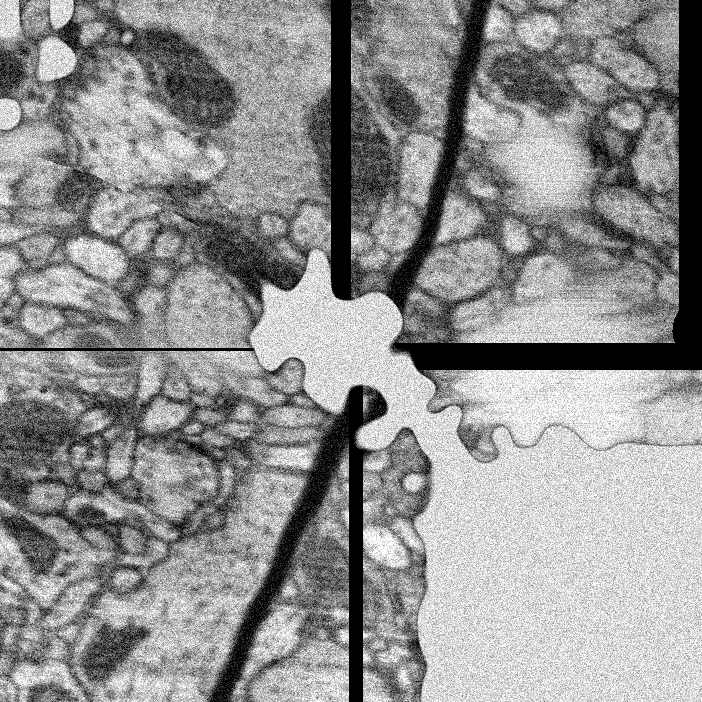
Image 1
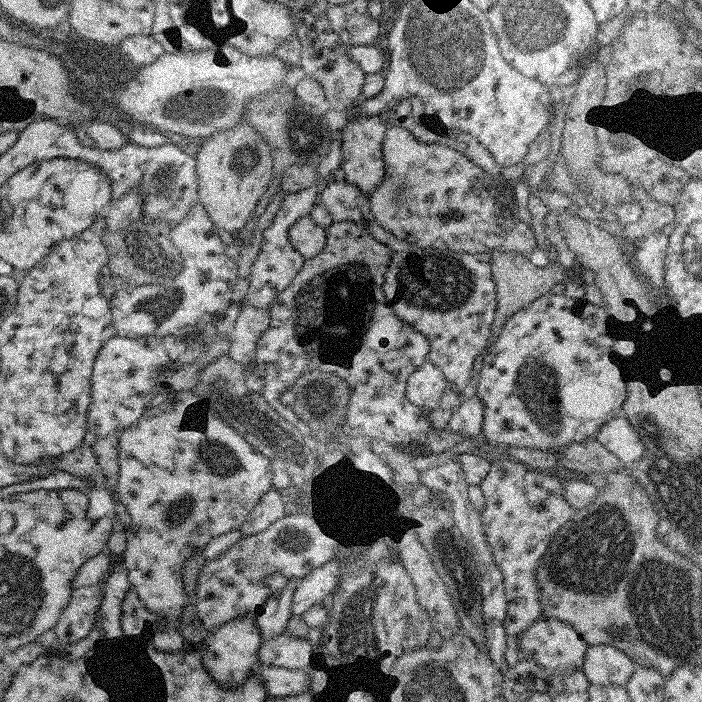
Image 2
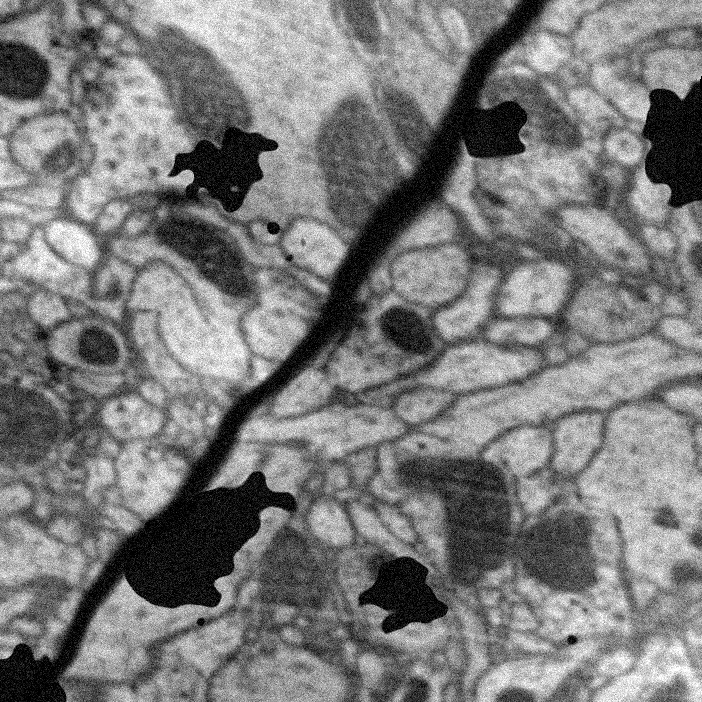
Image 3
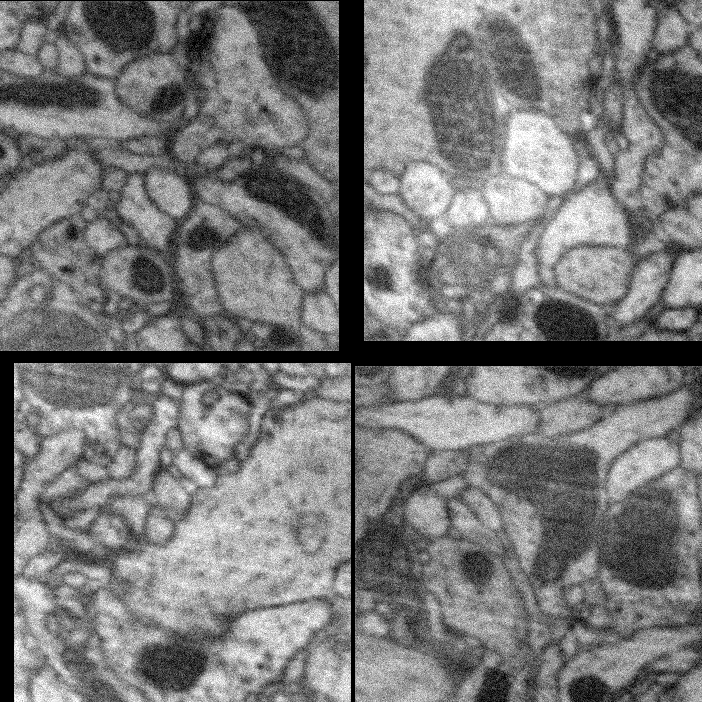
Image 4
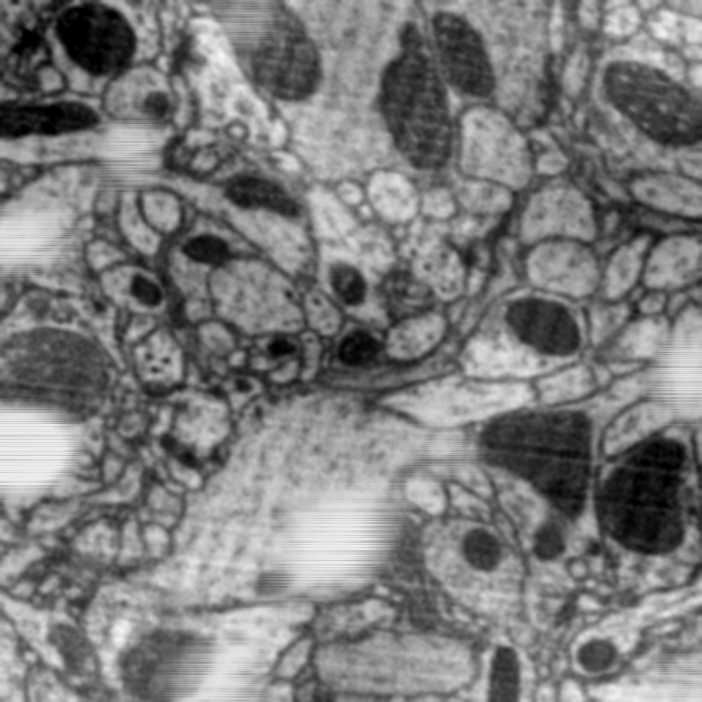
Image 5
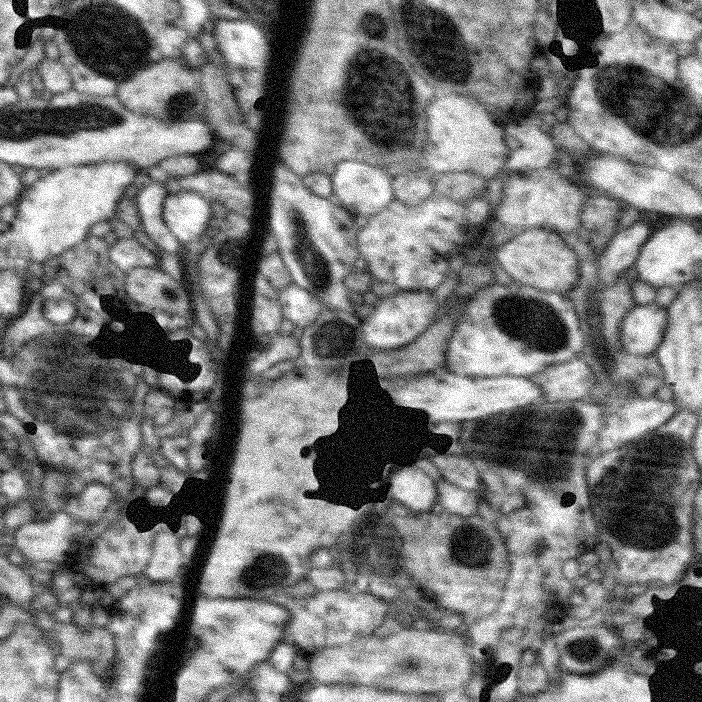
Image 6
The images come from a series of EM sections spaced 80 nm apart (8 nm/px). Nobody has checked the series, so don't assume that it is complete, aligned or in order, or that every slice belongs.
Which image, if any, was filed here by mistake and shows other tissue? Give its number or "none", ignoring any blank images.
2

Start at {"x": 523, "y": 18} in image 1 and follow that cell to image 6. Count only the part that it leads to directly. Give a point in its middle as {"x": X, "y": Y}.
{"x": 657, "y": 19}

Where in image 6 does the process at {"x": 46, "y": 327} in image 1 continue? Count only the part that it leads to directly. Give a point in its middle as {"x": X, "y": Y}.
{"x": 128, "y": 253}

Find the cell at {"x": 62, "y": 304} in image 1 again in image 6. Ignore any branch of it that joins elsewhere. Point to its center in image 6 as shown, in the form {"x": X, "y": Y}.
{"x": 150, "y": 199}

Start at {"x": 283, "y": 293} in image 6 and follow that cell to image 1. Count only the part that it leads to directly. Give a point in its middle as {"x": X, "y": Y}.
{"x": 296, "y": 377}

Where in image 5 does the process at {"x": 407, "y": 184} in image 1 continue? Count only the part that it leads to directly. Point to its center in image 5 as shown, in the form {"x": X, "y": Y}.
{"x": 493, "y": 148}

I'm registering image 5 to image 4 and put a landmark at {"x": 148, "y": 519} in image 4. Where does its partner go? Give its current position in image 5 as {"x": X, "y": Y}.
{"x": 136, "y": 526}

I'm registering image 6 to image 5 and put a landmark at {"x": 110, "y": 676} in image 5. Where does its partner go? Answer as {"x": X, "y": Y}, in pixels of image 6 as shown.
{"x": 141, "y": 683}

